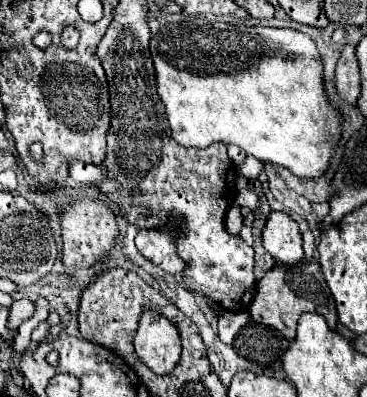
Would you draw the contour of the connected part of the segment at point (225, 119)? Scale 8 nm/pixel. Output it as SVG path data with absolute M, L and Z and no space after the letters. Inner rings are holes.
M193 17L181 23L169 23L163 29L159 29L157 33L153 33L151 37L151 55L153 55L153 63L155 63L155 71L157 71L157 93L165 103L165 111L167 111L167 119L173 131L173 139L183 145L183 147L207 147L211 143L233 143L239 145L247 155L257 157L259 161L271 161L273 165L281 165L287 167L293 175L297 177L321 177L327 169L329 169L329 161L337 149L337 143L341 139L341 113L337 107L333 107L327 101L327 93L325 93L325 79L323 79L323 61L321 55L315 47L315 41L311 37L307 37L301 31L295 29L287 29L287 27L263 27L263 25L247 25L243 21L237 23L223 23L223 21L205 21L201 17Z

